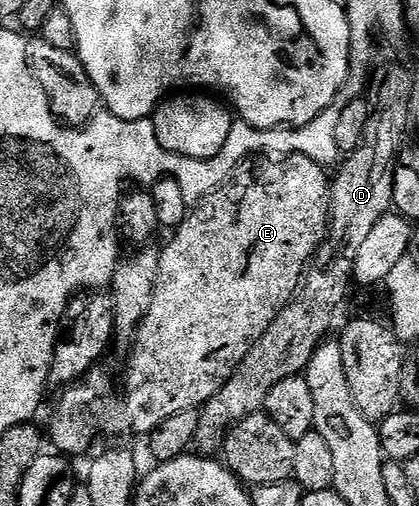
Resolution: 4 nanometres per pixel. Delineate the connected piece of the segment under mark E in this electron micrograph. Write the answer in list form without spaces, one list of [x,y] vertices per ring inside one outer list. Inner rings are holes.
[[[303,156],[263,160],[267,161],[243,161],[222,186],[188,212],[187,218],[170,234],[171,242],[162,246],[149,311],[129,349],[131,358],[123,377],[123,394],[120,397],[115,394],[114,383],[99,367],[60,392],[63,394],[51,409],[47,429],[45,425],[50,444],[52,441],[60,454],[76,459],[91,445],[90,439],[83,437],[83,401],[91,401],[91,417],[100,421],[107,433],[149,435],[169,415],[199,409],[225,387],[245,355],[249,355],[253,343],[265,335],[269,323],[291,302],[309,262],[325,240],[329,224],[329,173],[324,166]]]

